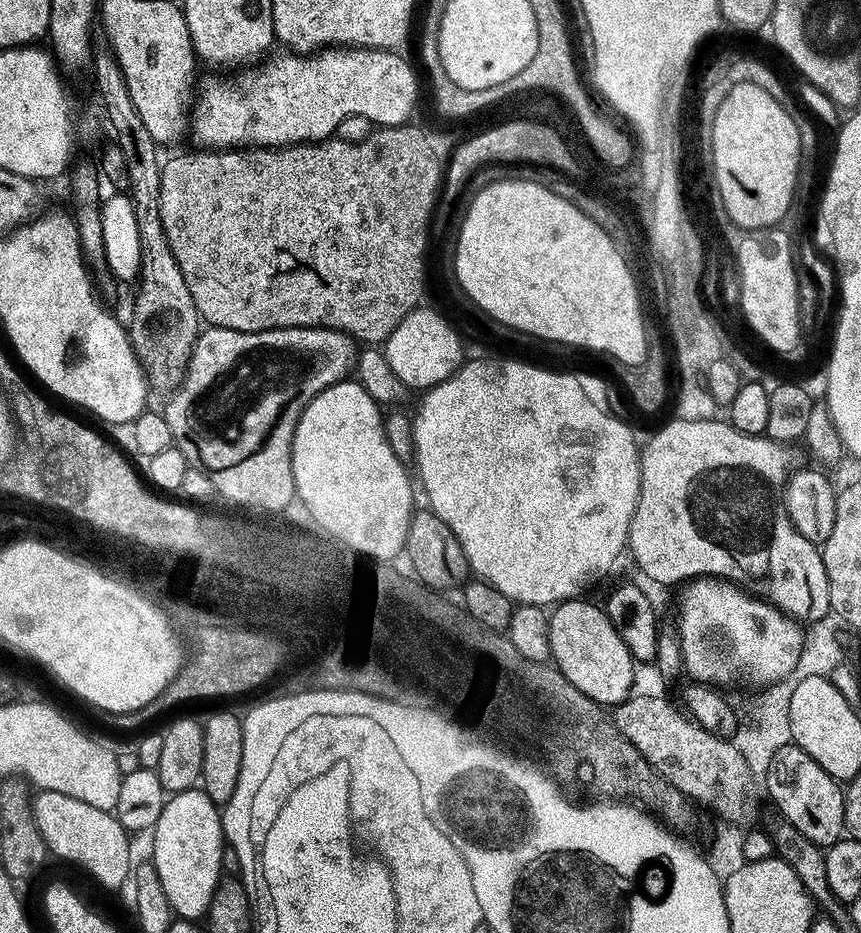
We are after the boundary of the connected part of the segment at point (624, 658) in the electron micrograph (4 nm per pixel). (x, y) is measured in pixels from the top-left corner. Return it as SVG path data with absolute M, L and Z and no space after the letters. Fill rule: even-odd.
M588 598L562 600L551 609L547 619L551 663L578 690L603 706L617 706L633 695L632 679L637 665L599 603L591 604Z

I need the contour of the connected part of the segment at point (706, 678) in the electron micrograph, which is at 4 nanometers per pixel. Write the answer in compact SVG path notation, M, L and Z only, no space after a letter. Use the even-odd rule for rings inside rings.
M696 578L685 583L683 588L680 617L676 620L680 627L678 641L683 671L688 676L692 675L695 683L721 686L748 675L750 679L757 680L760 686L771 686L791 674L799 660L802 645L801 625L792 617L723 578Z

